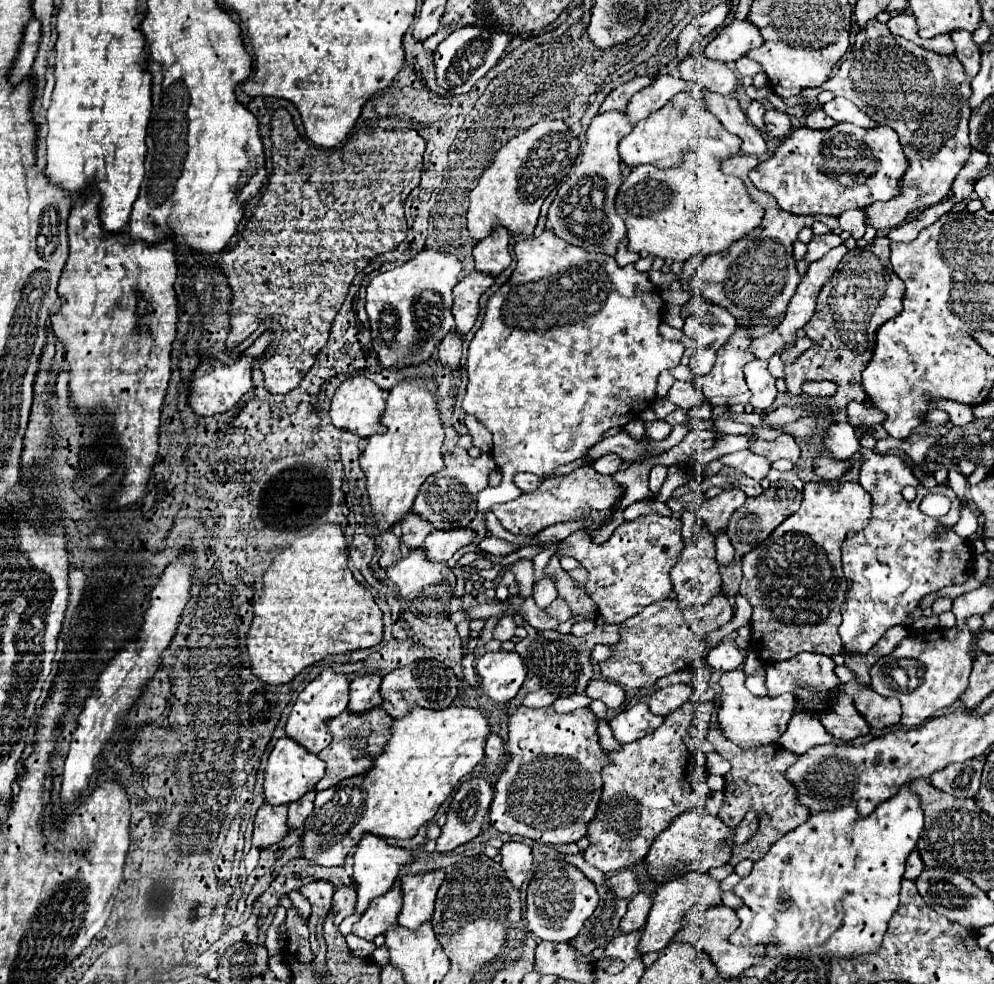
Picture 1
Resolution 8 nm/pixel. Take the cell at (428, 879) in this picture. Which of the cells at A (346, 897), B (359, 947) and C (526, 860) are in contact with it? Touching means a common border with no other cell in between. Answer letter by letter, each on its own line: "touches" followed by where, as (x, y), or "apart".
A: apart
B: apart
C: apart

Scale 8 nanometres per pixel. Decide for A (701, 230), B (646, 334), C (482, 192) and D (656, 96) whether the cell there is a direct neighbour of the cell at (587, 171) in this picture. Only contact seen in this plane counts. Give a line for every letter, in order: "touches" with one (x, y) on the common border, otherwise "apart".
A: touches (616, 211)
B: touches (577, 244)
C: touches (565, 176)
D: touches (629, 116)

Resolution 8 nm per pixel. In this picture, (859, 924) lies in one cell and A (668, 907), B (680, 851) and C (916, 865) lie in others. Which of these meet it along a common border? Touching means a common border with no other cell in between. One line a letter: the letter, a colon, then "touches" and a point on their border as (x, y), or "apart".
A: touches (739, 897)
B: apart
C: touches (906, 861)

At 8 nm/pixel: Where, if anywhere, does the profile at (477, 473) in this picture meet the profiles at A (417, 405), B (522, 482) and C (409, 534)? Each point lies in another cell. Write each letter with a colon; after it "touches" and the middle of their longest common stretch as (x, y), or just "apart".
A: touches (424, 481)
B: apart
C: touches (423, 517)

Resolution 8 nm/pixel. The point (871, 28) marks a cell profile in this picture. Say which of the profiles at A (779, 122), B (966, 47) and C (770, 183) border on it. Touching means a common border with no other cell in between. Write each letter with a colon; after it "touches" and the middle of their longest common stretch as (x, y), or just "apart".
A: apart
B: touches (962, 65)
C: touches (906, 169)

